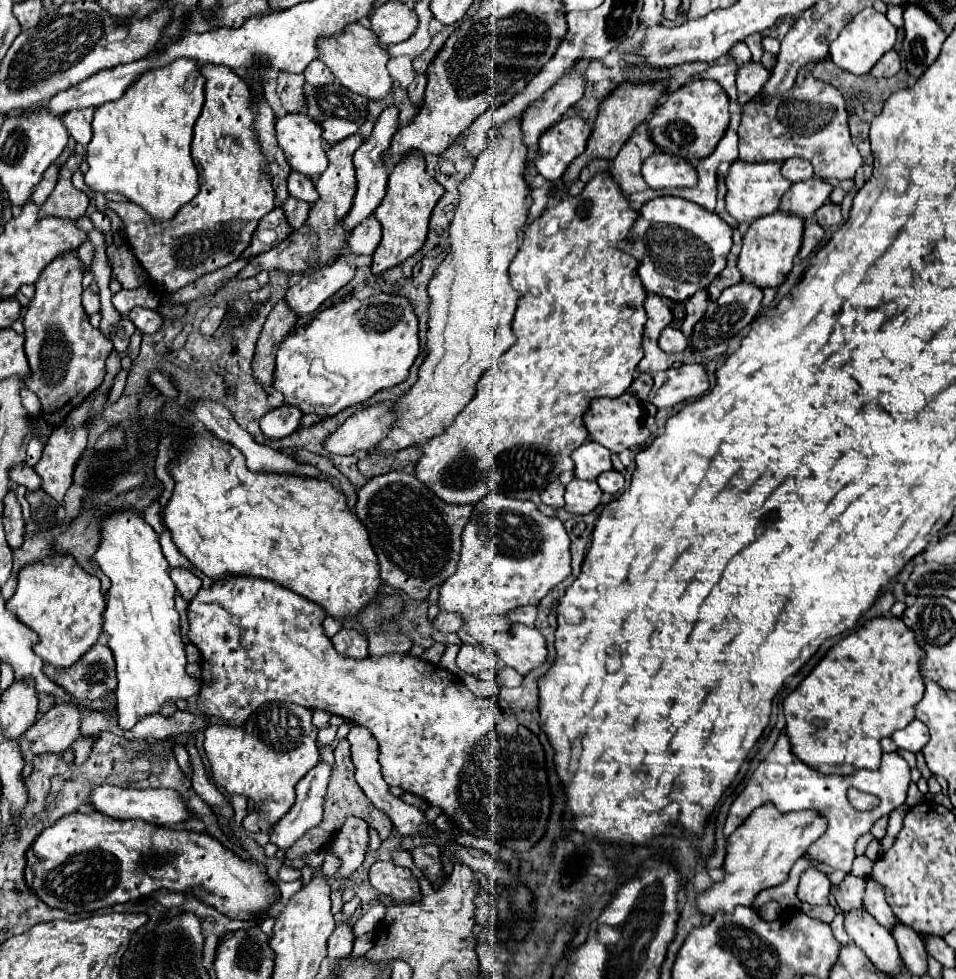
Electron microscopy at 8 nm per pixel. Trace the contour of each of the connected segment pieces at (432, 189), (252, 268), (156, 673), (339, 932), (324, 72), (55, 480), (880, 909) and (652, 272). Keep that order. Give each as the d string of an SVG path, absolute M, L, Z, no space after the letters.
M409 153L399 165L395 165L389 175L387 195L375 211L375 217L383 227L383 239L373 253L373 275L381 275L383 271L401 265L425 245L429 233L429 219L441 195L443 187L433 177L429 177L429 173L425 171L425 161L419 153Z
M353 135L353 137L347 137L335 145L331 145L327 149L327 157L329 157L329 167L327 171L319 177L317 181L317 193L321 195L319 201L311 207L309 211L309 217L305 221L305 225L297 231L293 231L285 241L281 241L281 245L273 247L271 251L267 253L261 253L257 257L253 257L243 271L239 271L239 275L243 279L247 277L255 277L259 271L267 269L267 271L275 271L275 269L281 269L281 271L287 271L289 275L295 275L295 273L309 273L311 269L331 261L339 249L345 245L345 233L341 229L341 219L349 213L351 209L351 203L353 203L353 197L355 197L355 189L357 189L357 181L355 181L355 165L353 165L353 153L357 151L357 147L363 143L363 137L361 135Z
M117 511L101 521L103 539L99 551L95 553L95 561L101 571L111 579L107 609L105 609L105 623L103 633L109 639L109 647L117 661L117 717L121 731L129 731L137 725L137 721L155 715L161 707L169 701L189 699L199 693L201 681L187 675L187 653L185 643L181 637L181 623L179 613L175 609L175 587L169 577L169 563L161 551L159 535L151 529L145 519L141 519L133 511Z
M343 923L343 925L337 925L335 931L333 931L333 937L329 939L329 951L327 951L327 957L333 959L333 963L349 957L349 953L353 951L353 931L351 931L351 925Z
M321 59L311 61L303 75L305 75L305 81L307 81L309 85L313 85L313 87L319 87L319 85L325 85L325 83L333 83L333 81L335 81L333 73L329 71L329 67L327 67Z
M67 421L55 427L51 433L41 461L35 465L35 471L43 479L43 491L49 493L55 501L63 501L65 491L73 483L73 465L77 457L85 451L89 437L89 427L81 425L73 431L67 429Z
M865 879L867 881L867 891L865 891L865 909L875 917L877 923L881 923L887 931L893 931L895 925L899 925L897 917L891 913L887 901L881 895L881 887L873 881L873 879Z
M655 197L641 207L629 241L621 241L619 249L639 261L639 277L649 293L687 301L695 291L707 289L723 271L731 245L731 227L715 213L681 197Z

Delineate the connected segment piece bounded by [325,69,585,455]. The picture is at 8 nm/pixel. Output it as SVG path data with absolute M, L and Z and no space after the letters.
M573 69L573 73L565 77L565 81L553 85L553 89L549 89L549 93L545 93L545 97L537 105L531 105L523 113L521 129L519 121L509 121L509 125L491 131L493 143L477 157L475 169L469 179L459 185L461 203L457 205L453 223L449 227L451 251L429 281L427 293L431 297L431 307L427 357L419 367L417 383L397 401L397 405L395 401L381 401L351 415L325 441L327 451L337 455L363 455L375 449L379 443L381 447L377 449L381 451L399 451L415 443L425 443L427 439L439 435L473 399L481 375L489 367L493 367L515 343L511 321L519 293L511 289L507 269L519 249L517 233L527 221L529 185L537 175L537 139L541 137L541 133L551 129L553 123L561 121L573 107L573 103L581 99L583 83L583 73Z

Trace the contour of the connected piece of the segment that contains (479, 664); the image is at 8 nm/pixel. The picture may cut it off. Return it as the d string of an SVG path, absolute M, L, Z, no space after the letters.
M461 645L459 653L457 653L457 667L463 673L477 675L483 669L489 669L489 665L493 665L493 659L487 651L483 651L483 647L479 647L479 645Z

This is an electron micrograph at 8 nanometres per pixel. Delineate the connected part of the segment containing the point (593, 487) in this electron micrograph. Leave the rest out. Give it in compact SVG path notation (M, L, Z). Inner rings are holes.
M573 477L573 481L565 487L565 511L575 515L587 515L601 503L603 491L597 481L581 481Z

